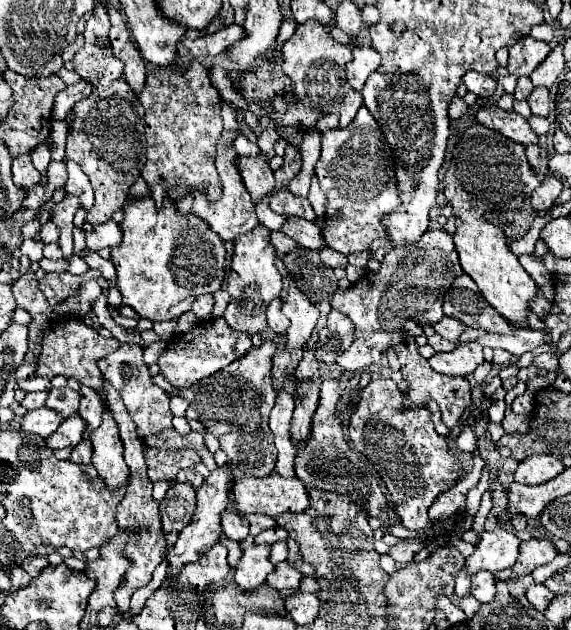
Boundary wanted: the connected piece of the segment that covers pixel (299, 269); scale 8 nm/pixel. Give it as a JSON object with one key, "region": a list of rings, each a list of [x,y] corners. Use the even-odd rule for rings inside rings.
{"region":[[[299,249],[291,251],[283,257],[285,271],[289,275],[295,275],[295,281],[299,283],[299,289],[319,307],[321,317],[317,323],[317,331],[327,323],[327,315],[331,311],[331,295],[337,291],[337,277],[331,267],[323,265],[319,259],[319,251],[311,249]]]}

